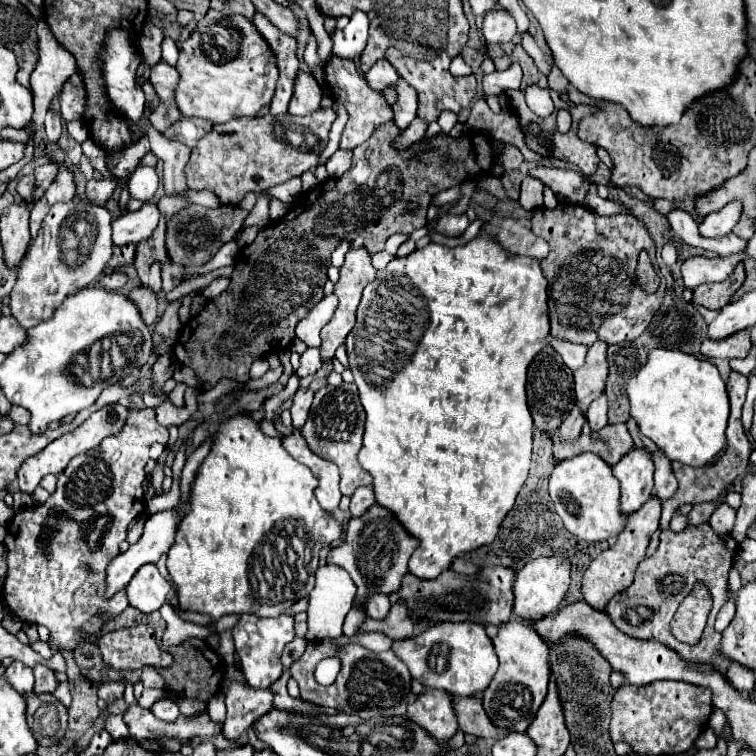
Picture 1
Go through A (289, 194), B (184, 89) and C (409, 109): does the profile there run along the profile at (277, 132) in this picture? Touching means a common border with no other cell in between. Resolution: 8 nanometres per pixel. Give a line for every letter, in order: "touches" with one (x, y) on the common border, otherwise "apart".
A: touches (283, 182)
B: touches (237, 117)
C: apart

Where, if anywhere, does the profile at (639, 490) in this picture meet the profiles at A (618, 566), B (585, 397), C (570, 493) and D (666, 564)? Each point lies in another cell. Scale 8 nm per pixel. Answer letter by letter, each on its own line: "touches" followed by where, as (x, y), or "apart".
A: touches (642, 505)
B: apart
C: touches (619, 491)
D: apart

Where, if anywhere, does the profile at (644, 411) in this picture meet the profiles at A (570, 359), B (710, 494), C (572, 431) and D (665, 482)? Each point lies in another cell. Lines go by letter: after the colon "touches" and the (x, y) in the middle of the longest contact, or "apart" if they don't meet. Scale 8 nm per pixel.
A: apart
B: touches (729, 413)
C: apart
D: touches (666, 456)

